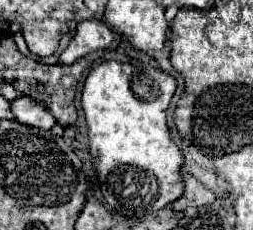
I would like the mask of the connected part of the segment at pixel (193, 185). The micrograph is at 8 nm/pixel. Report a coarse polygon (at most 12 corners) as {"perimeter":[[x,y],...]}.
{"perimeter":[[183,175],[185,191],[171,205],[173,211],[209,205],[215,193],[195,177]]}

